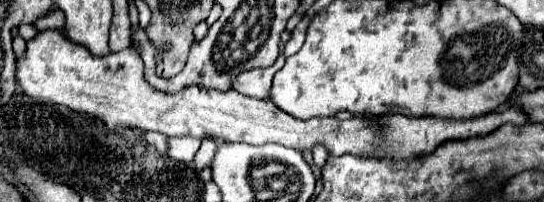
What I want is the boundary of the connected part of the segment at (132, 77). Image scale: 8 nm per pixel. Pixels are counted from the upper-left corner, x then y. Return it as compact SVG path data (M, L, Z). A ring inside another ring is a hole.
M46 30L40 32L34 40L28 42L26 56L18 60L16 64L16 78L18 84L22 86L24 94L36 100L48 100L54 104L62 104L70 110L88 114L102 124L106 124L112 130L124 130L124 128L140 128L140 130L152 130L160 132L166 136L194 136L198 140L204 138L216 138L220 142L246 142L246 144L282 144L294 150L306 150L314 148L316 142L322 142L328 146L330 154L342 156L342 154L354 154L354 156L390 156L390 158L418 158L422 154L430 154L436 146L440 146L446 140L464 140L472 136L482 136L490 134L502 124L526 124L528 120L518 108L506 108L500 114L484 114L478 118L470 120L450 120L450 118L408 118L408 116L382 116L380 120L364 120L360 116L354 116L352 120L338 120L338 118L310 118L310 120L298 120L290 114L284 114L280 108L276 108L270 100L262 98L250 98L244 94L238 94L234 90L220 92L220 90L210 90L202 86L186 86L176 94L168 94L162 90L156 90L150 86L144 78L144 64L140 54L134 48L126 48L122 52L108 54L106 58L92 58L92 54L84 48L78 46L76 42L70 42L56 30Z

